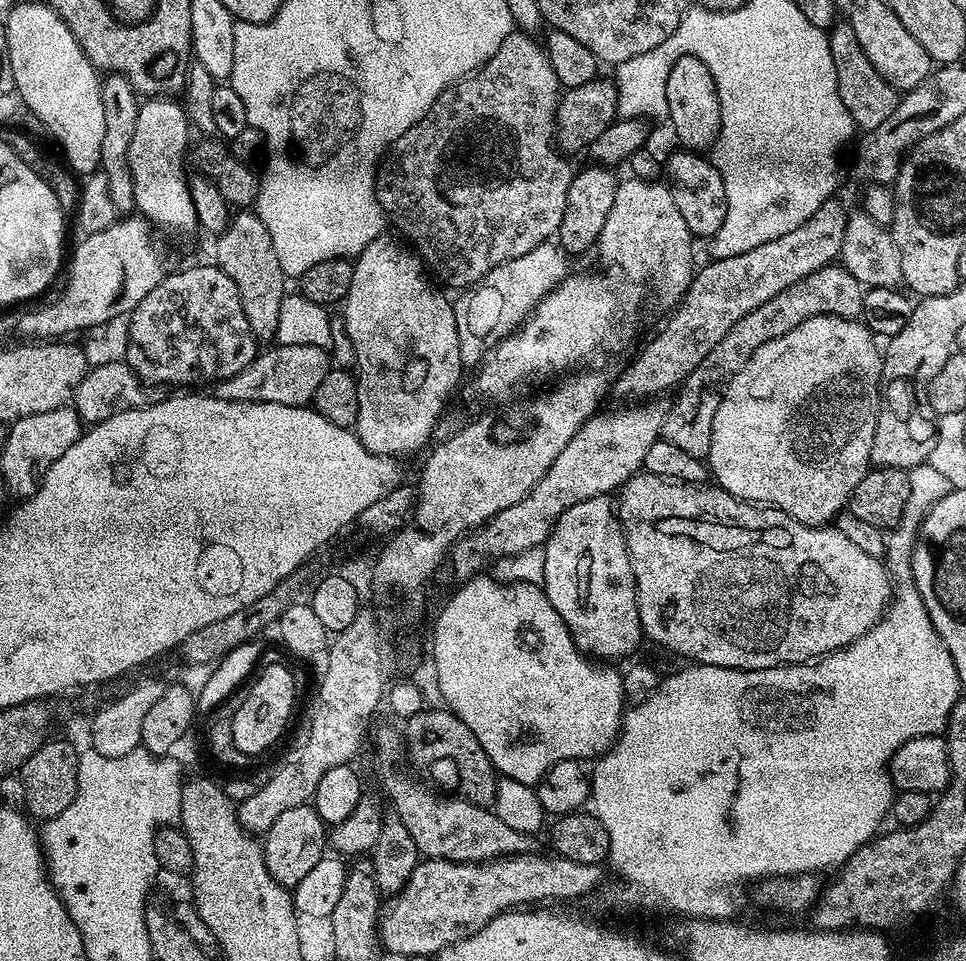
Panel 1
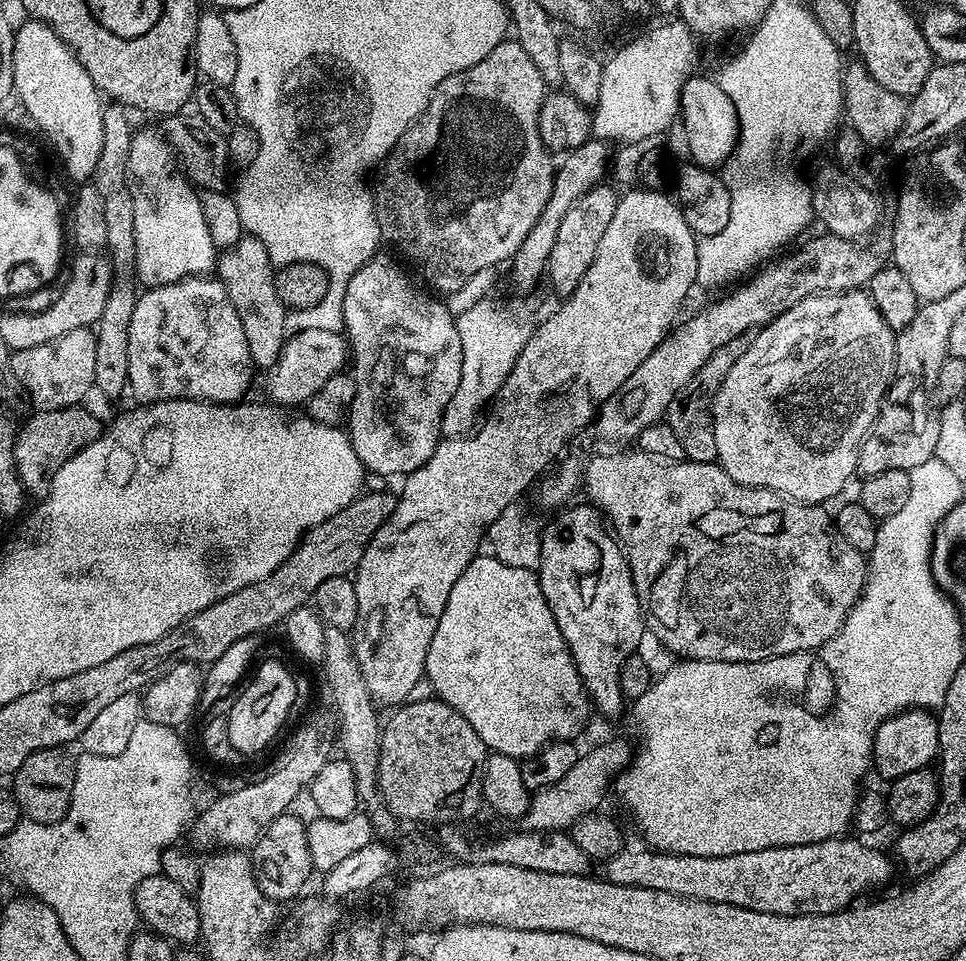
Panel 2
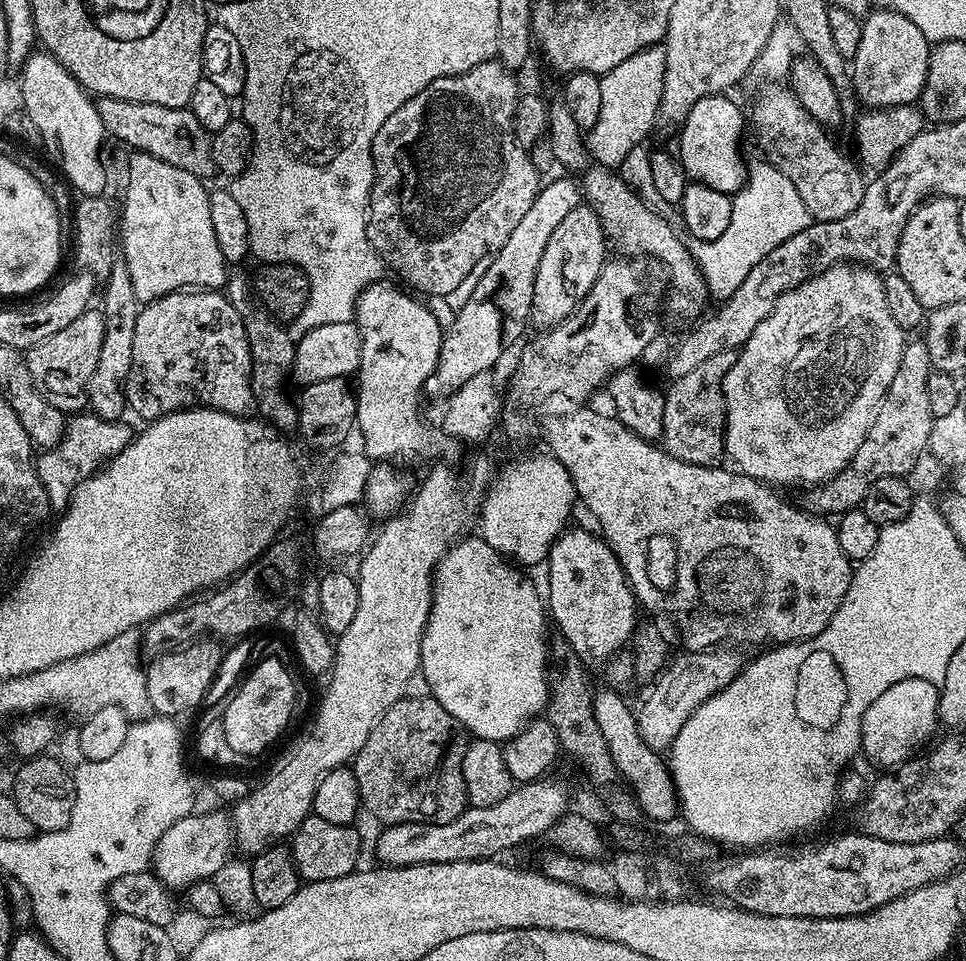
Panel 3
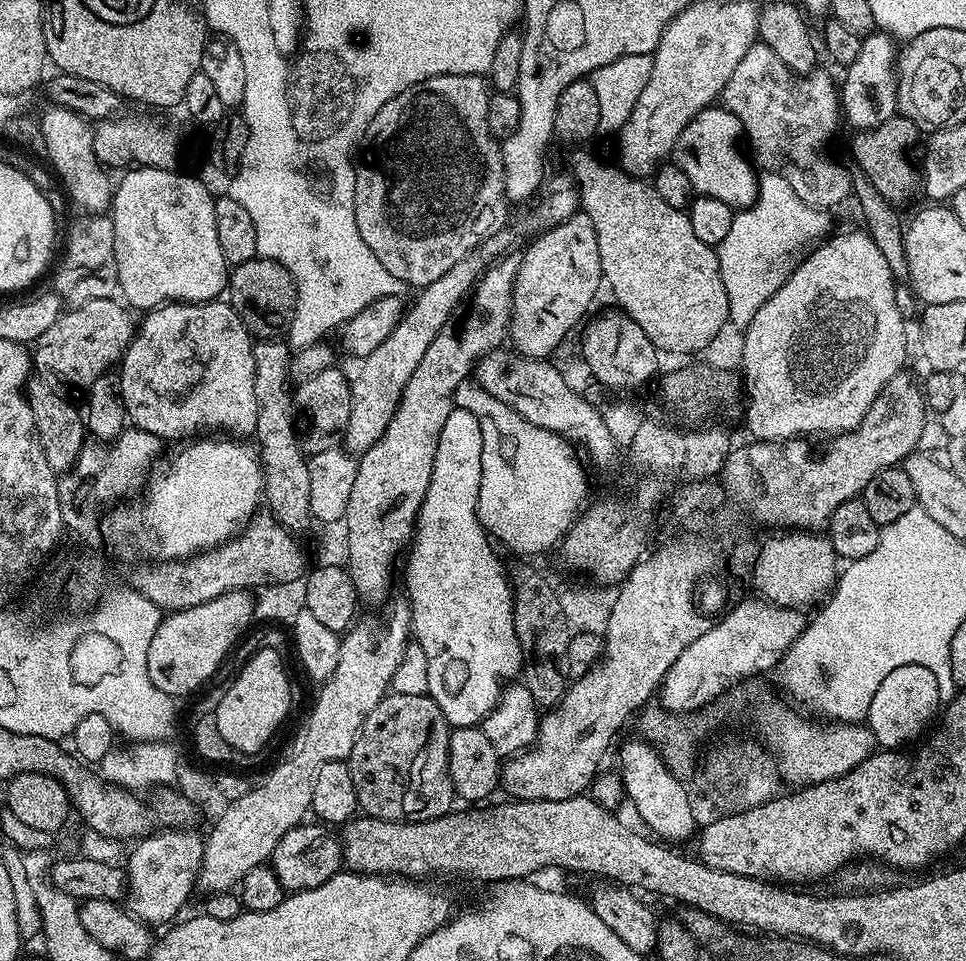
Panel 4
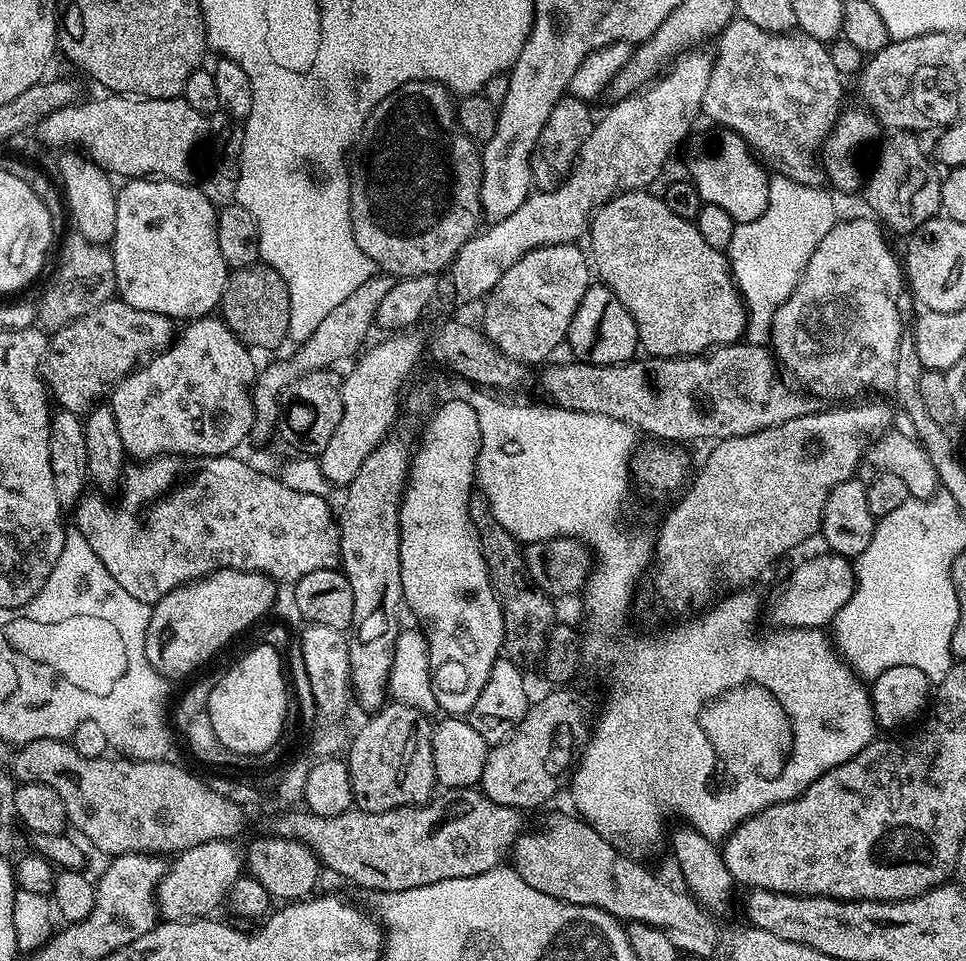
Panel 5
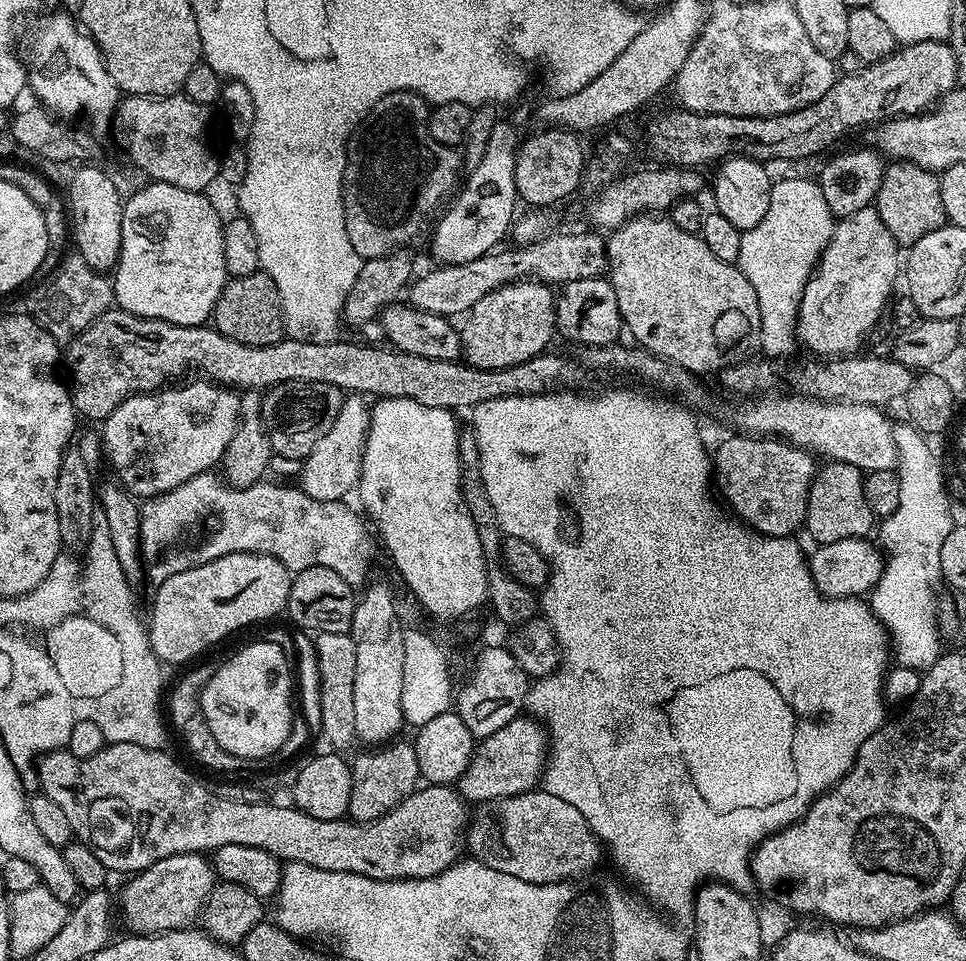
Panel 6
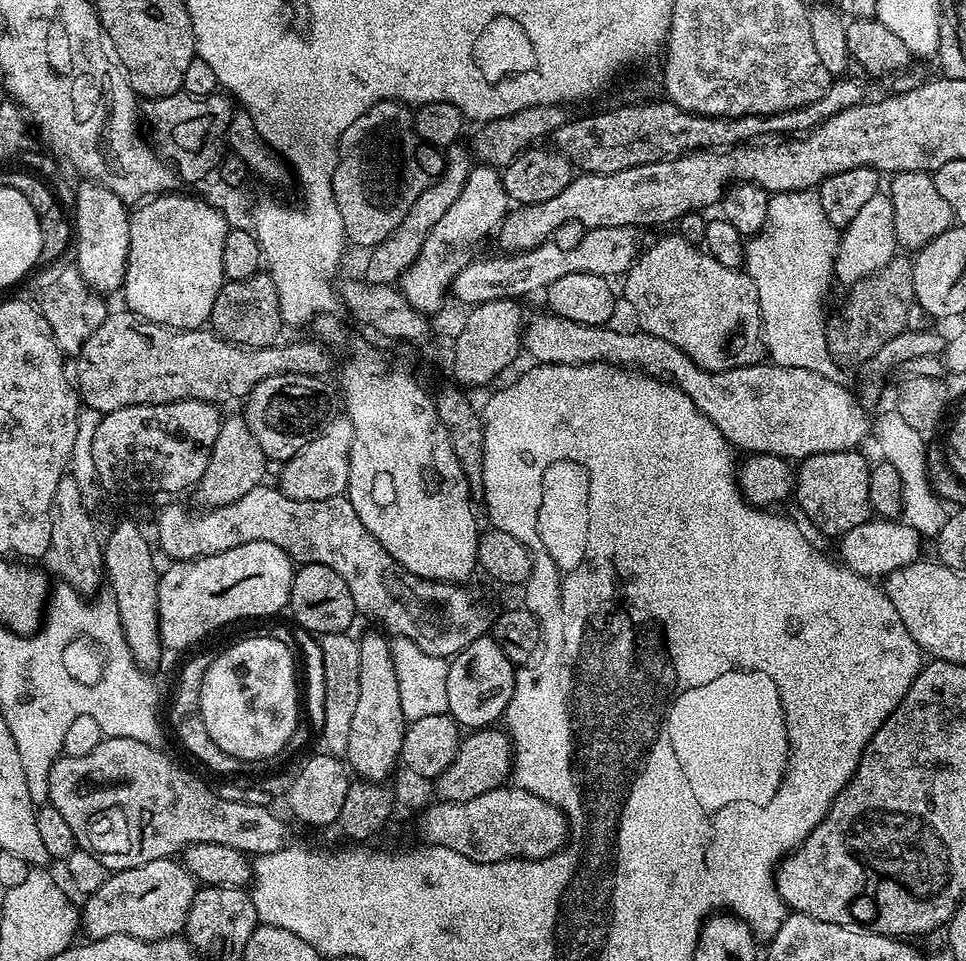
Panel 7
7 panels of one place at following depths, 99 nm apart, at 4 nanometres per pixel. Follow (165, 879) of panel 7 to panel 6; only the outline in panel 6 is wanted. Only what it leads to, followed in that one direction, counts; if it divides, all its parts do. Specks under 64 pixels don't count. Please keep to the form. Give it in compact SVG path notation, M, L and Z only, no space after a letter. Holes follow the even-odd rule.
M198 852L174 854L154 862L131 877L118 896L118 912L124 915L131 931L136 934L177 932L197 923L204 903L218 883L218 877L207 855Z

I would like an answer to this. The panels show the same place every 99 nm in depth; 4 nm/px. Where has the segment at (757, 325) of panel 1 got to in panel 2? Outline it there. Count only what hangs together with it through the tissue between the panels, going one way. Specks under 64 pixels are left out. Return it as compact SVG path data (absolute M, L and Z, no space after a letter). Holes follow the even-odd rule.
M739 336L726 342L726 346L718 346L718 350L714 350L714 354L710 354L710 358L706 358L706 362L698 370L698 374L694 374L694 378L690 378L690 382L686 382L686 386L682 386L682 390L674 398L674 402L670 402L666 413L666 423L674 430L676 437L683 442L684 454L687 459L703 464L710 464L716 460L712 403L718 394L718 386L722 386L722 378L726 378L726 374L730 374L730 366L734 366L734 362L738 362L738 358L742 358L742 354L746 354L748 341L748 336Z

